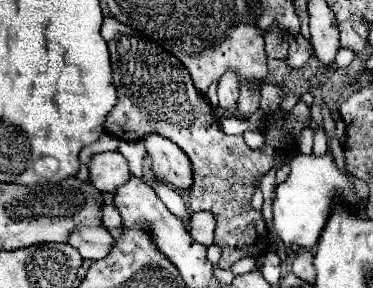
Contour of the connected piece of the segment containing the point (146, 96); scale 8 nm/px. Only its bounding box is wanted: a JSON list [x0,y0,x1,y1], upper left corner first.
[100,16,294,268]

